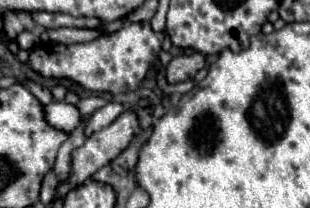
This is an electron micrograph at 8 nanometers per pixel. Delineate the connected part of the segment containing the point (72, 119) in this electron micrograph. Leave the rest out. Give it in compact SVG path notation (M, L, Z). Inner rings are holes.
M51 102L45 106L45 118L51 126L63 130L63 132L71 132L79 122L81 122L81 114L77 110L77 106L67 104L67 102Z

